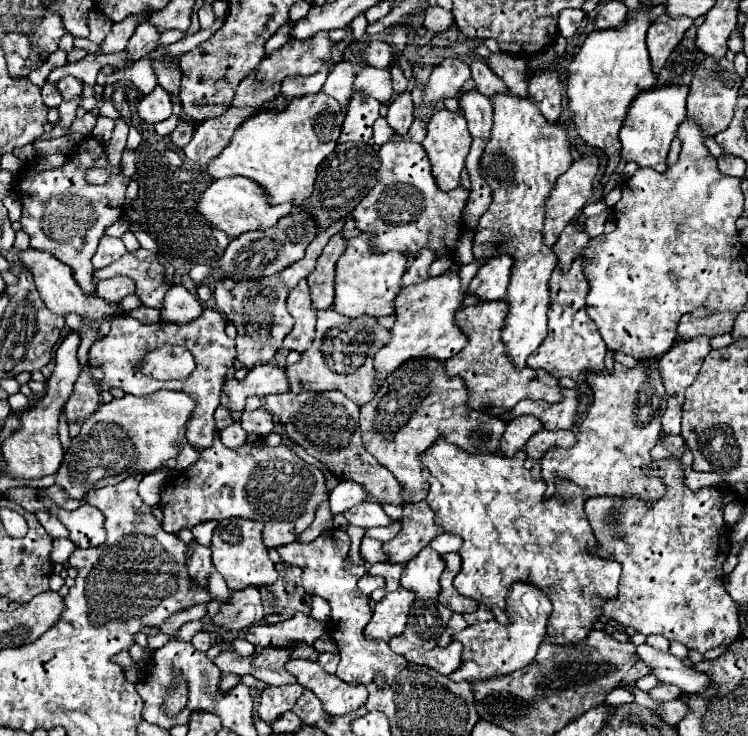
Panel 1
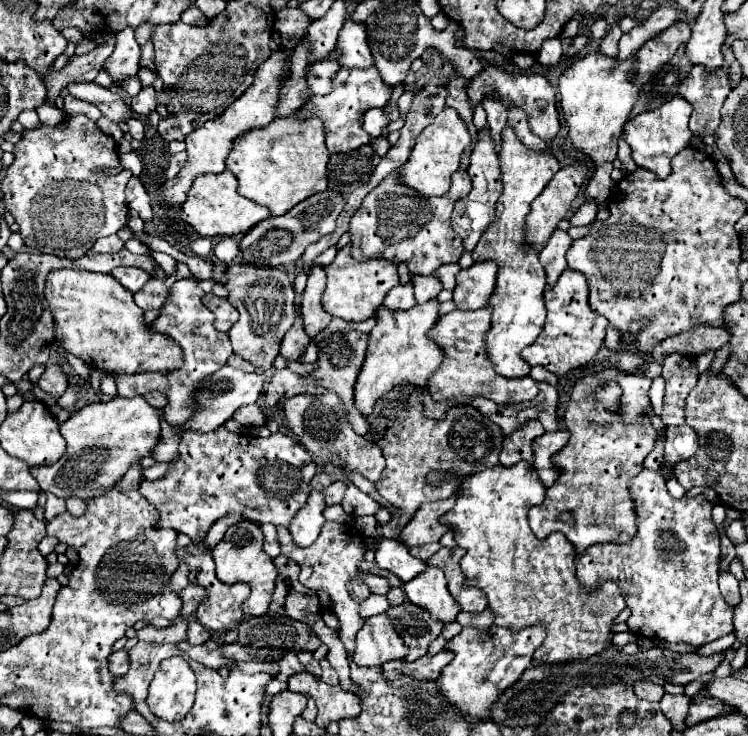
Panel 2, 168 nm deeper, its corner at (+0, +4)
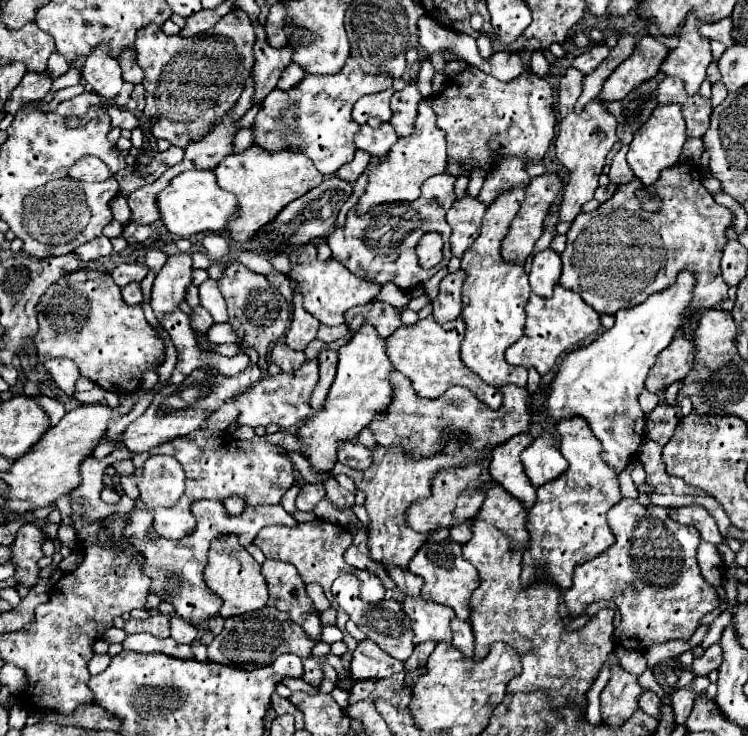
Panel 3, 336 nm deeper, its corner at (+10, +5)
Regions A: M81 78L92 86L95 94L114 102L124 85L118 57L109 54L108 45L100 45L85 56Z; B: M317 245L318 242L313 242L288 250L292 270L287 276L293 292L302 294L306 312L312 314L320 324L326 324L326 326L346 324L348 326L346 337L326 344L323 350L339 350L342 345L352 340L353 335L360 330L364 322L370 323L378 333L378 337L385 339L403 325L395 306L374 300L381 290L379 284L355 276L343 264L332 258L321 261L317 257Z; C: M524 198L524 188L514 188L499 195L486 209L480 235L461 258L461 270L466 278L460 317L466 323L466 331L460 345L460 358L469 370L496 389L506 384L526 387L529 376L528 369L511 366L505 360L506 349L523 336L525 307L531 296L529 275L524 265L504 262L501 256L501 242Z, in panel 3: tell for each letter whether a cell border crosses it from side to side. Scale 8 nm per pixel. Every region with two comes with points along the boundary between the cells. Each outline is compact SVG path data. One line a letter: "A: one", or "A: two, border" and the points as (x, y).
A: one
B: two, border (373, 300), (371, 299), (351, 307), (344, 314), (345, 323)
C: one

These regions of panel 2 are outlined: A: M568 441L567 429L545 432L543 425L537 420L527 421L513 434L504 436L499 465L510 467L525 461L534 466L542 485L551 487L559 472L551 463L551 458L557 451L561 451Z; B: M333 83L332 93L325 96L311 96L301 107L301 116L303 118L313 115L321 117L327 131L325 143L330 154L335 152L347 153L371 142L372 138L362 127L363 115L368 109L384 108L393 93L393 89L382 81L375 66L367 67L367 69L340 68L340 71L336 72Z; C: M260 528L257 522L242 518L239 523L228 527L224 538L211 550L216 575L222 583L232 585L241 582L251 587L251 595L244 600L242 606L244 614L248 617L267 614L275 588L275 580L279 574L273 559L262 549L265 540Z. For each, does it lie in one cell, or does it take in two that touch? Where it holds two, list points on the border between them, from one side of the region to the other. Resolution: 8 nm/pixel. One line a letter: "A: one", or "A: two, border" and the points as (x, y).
A: two, border (544, 432), (531, 443), (532, 464)
B: one
C: one

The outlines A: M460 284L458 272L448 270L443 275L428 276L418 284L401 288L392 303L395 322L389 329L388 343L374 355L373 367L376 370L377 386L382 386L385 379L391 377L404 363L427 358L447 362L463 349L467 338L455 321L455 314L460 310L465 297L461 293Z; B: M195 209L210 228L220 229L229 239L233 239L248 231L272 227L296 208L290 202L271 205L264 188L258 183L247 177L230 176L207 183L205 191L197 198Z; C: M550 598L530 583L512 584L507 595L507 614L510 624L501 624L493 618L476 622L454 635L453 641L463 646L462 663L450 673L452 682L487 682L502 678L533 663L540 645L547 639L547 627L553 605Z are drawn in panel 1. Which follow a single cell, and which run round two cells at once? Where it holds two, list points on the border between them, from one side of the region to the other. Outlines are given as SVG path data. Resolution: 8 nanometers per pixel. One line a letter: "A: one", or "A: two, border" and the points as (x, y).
A: one
B: one
C: one

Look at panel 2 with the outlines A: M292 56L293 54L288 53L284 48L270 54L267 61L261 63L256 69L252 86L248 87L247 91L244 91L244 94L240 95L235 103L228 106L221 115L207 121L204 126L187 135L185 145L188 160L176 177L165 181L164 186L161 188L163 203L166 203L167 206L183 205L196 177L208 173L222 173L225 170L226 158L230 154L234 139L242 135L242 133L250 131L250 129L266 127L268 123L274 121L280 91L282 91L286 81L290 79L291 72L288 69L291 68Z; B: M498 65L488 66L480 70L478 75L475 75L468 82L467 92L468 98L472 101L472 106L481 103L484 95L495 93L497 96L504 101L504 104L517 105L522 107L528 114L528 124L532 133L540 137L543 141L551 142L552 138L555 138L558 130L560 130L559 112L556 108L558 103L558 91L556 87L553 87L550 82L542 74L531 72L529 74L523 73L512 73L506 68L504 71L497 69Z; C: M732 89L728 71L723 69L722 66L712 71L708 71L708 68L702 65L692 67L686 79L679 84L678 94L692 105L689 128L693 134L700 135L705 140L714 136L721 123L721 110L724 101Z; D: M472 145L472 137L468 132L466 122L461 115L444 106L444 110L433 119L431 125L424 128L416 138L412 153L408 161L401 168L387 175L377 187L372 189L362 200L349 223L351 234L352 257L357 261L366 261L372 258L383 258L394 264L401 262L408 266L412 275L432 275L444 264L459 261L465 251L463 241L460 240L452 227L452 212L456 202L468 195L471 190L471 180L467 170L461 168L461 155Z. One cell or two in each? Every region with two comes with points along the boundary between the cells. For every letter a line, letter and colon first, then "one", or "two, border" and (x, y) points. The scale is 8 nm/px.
A: one
B: one
C: one
D: two, border (459, 166), (451, 175), (449, 187), (439, 196), (421, 194), (404, 183), (399, 169)

